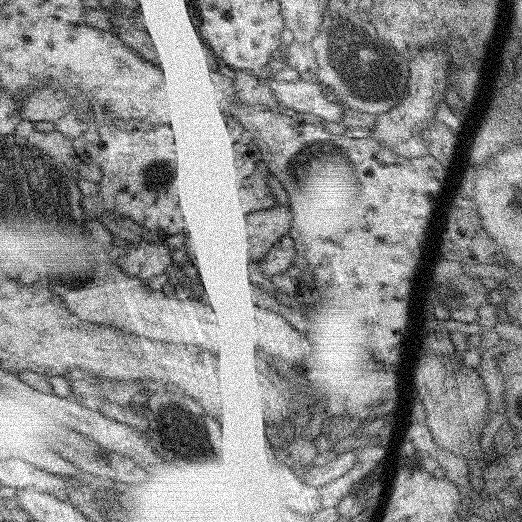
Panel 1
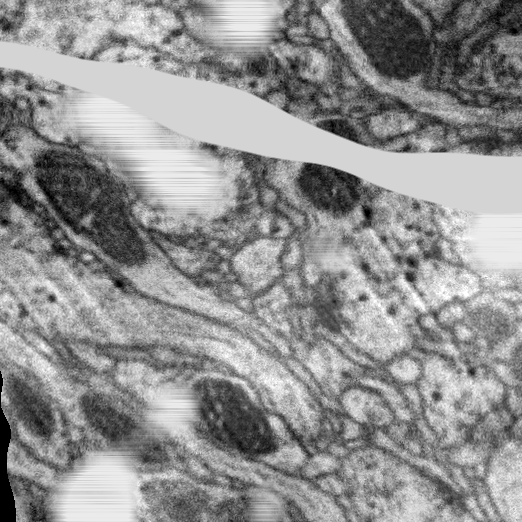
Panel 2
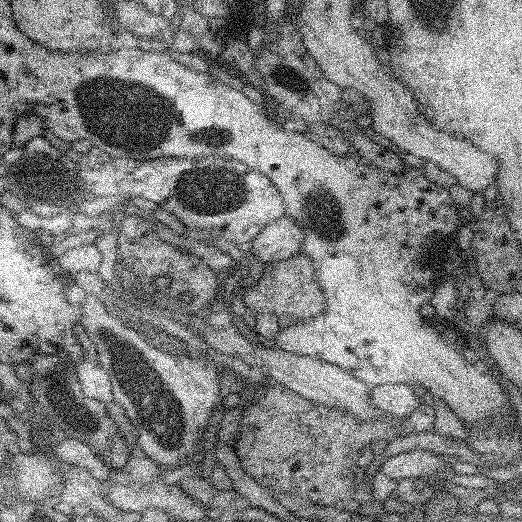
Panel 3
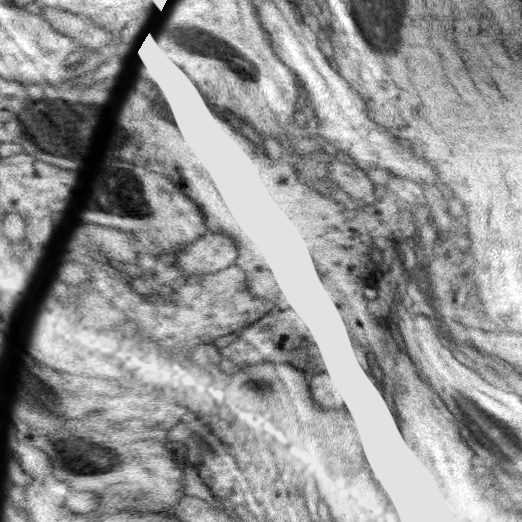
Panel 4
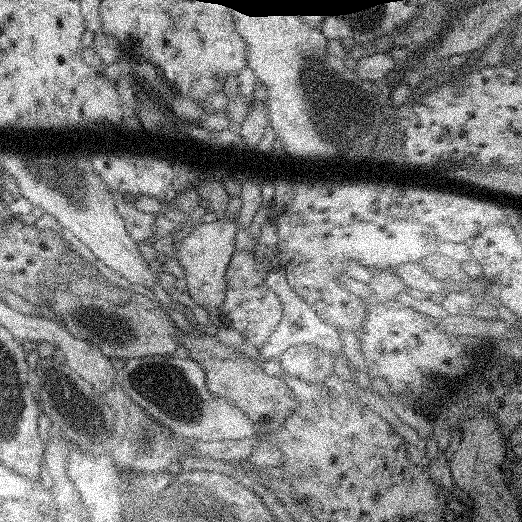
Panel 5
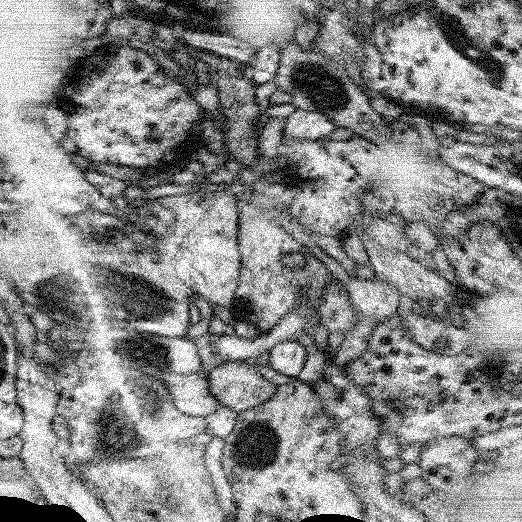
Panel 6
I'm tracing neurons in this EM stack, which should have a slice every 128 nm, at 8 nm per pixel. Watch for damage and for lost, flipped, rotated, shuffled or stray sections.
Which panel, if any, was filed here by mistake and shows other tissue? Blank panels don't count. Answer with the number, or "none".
none

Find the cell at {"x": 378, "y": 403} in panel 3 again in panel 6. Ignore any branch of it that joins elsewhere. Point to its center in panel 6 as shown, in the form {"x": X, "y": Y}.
{"x": 288, "y": 358}

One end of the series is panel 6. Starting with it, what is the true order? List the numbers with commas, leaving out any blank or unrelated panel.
6, 5, 2, 1, 3, 4

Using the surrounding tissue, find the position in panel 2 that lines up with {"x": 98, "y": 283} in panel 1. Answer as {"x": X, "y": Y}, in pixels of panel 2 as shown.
{"x": 158, "y": 273}

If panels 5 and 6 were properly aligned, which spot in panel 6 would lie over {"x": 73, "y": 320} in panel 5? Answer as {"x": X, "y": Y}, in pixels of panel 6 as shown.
{"x": 58, "y": 301}

